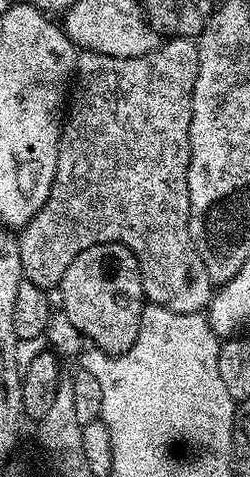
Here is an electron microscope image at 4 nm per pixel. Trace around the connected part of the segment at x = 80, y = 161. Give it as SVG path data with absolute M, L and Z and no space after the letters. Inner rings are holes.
M172 37L157 45L155 49L137 57L115 57L89 51L81 52L77 56L74 84L70 89L66 116L62 121L58 163L50 187L50 195L42 203L40 210L30 219L30 223L23 226L22 232L19 234L22 271L26 281L34 283L46 291L55 290L59 286L62 275L66 275L66 267L70 267L74 255L78 255L82 251L86 251L86 247L94 247L98 243L118 241L138 259L144 295L151 304L162 305L179 313L199 313L207 310L208 302L212 300L214 286L206 271L206 263L202 261L202 255L196 250L190 233L188 168L190 167L190 119L192 118L194 79L198 79L198 51L196 50L196 41L186 37Z

